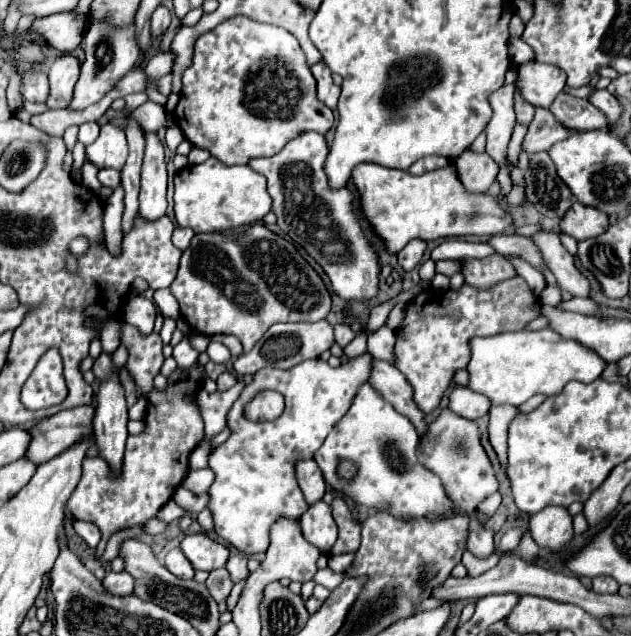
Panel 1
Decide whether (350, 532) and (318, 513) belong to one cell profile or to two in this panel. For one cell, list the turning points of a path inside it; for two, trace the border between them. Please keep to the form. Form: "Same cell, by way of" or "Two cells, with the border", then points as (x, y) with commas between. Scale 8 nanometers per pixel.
Two cells, with the border (331, 555), (331, 550), (333, 549), (333, 546), (335, 545), (335, 542), (338, 538), (338, 526), (337, 523), (334, 521), (332, 515), (332, 506)

